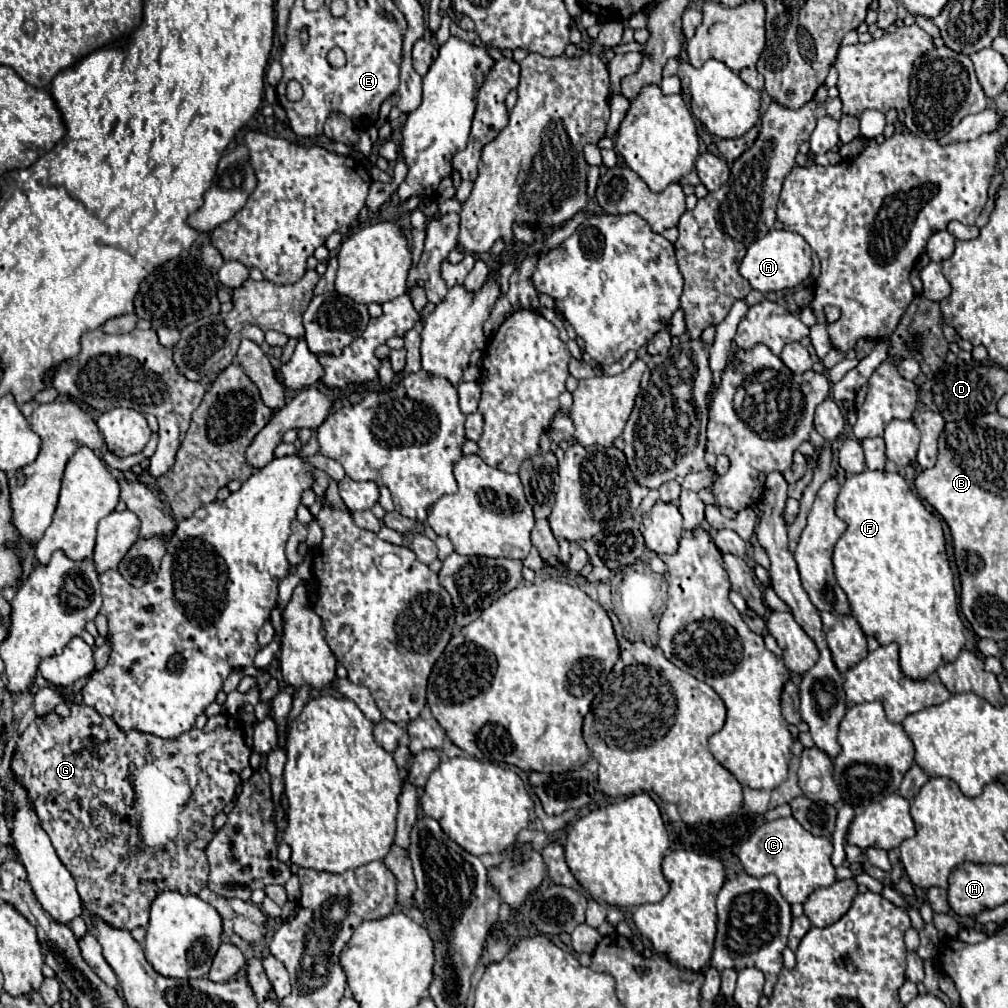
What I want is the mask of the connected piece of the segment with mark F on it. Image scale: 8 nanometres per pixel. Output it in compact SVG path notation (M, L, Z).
M865 470L847 476L835 502L835 514L847 524L847 530L835 544L833 566L837 584L847 594L851 612L865 636L875 636L881 644L899 644L901 672L911 680L925 680L939 666L953 662L965 644L963 622L957 614L957 592L947 558L947 546L941 522L925 510L921 498L907 486L899 474L885 470Z

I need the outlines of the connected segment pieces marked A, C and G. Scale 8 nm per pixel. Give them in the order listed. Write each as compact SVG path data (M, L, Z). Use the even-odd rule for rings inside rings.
M769 230L763 238L755 240L743 262L741 262L741 276L749 280L751 288L767 294L767 292L777 292L777 290L787 290L803 280L809 278L811 268L813 268L813 258L811 258L811 246L803 240L803 236L787 230Z
M777 818L759 826L751 838L739 850L739 862L749 876L763 878L775 874L779 878L781 894L789 904L803 904L817 886L831 886L835 882L835 868L831 864L833 844L829 838L819 838L803 830L803 826L791 818Z
M71 706L71 714L67 718L57 716L55 712L35 718L27 730L21 734L17 742L17 754L13 756L13 772L19 776L23 786L29 790L29 798L35 804L37 816L41 820L43 830L49 834L59 860L73 874L77 882L77 892L85 904L85 908L109 922L115 928L133 930L137 926L147 926L149 922L149 906L157 894L163 890L177 890L181 894L197 894L203 886L207 886L209 864L205 858L205 848L211 842L213 818L235 798L235 790L241 784L241 770L249 766L251 750L243 742L241 726L235 718L227 714L219 714L207 720L205 728L191 728L175 740L161 740L143 732L123 732L111 718L99 716L89 706ZM147 764L159 766L169 778L176 775L187 775L191 786L189 800L189 822L185 820L181 834L169 842L165 848L149 852L141 852L141 844L137 844L135 818L133 818L133 802L131 802L131 774L137 768Z

